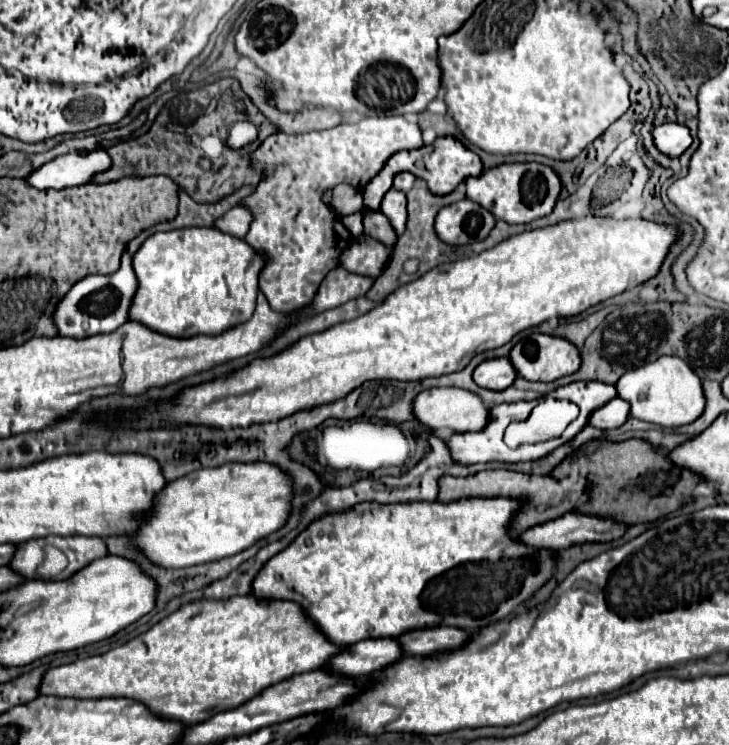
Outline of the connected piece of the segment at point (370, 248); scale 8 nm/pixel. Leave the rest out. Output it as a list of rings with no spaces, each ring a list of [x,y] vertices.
[[[370,236],[361,237],[362,241],[357,241],[357,237],[353,238],[350,247],[344,249],[340,265],[350,273],[376,279],[388,267],[392,249]]]

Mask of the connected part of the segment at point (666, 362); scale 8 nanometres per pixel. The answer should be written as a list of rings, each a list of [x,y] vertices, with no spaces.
[[[660,357],[634,371],[628,371],[616,383],[618,397],[630,403],[630,417],[660,427],[682,427],[696,421],[704,411],[704,393],[698,375],[680,357]]]

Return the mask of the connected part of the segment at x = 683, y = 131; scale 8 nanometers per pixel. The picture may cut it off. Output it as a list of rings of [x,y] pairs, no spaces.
[[[664,123],[654,129],[654,141],[662,153],[670,157],[680,157],[692,145],[692,135],[686,125]]]

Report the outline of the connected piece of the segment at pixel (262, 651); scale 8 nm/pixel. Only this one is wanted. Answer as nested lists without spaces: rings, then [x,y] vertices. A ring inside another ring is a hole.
[[[236,595],[228,599],[202,599],[182,605],[178,611],[164,617],[150,631],[134,637],[132,641],[96,657],[80,659],[70,665],[48,669],[40,691],[44,695],[58,697],[132,697],[146,703],[154,713],[170,719],[178,719],[186,725],[202,723],[216,713],[230,711],[244,705],[252,697],[260,695],[266,687],[272,687],[292,675],[322,669],[334,655],[340,653],[340,645],[326,639],[326,635],[314,625],[302,611],[302,605],[284,599],[258,599],[250,595]]]

